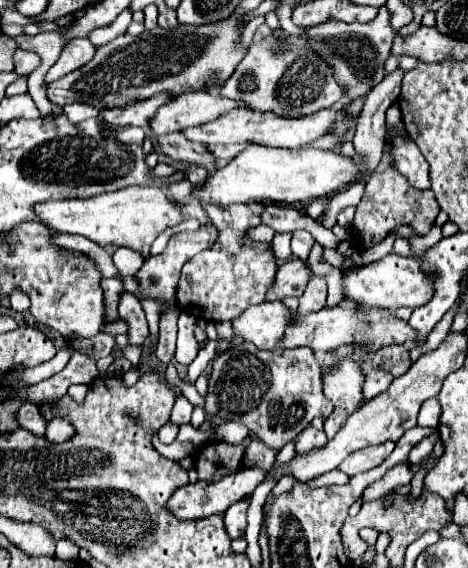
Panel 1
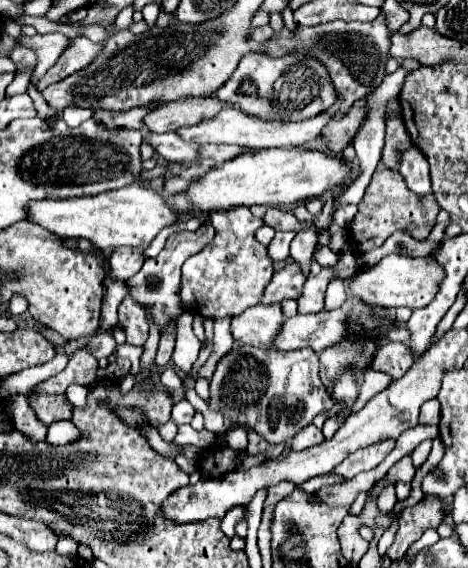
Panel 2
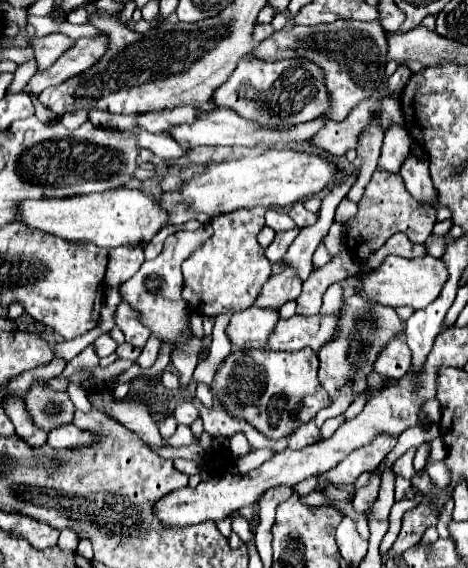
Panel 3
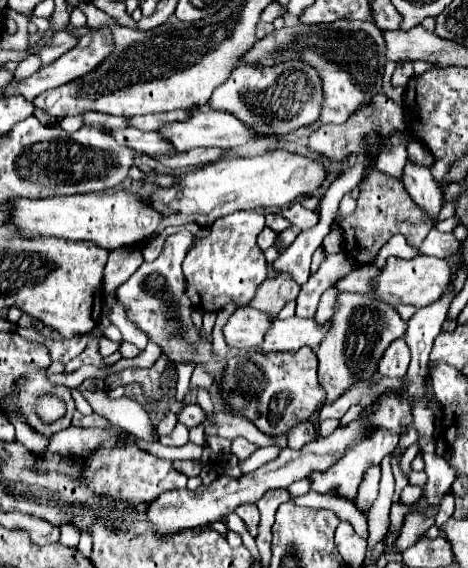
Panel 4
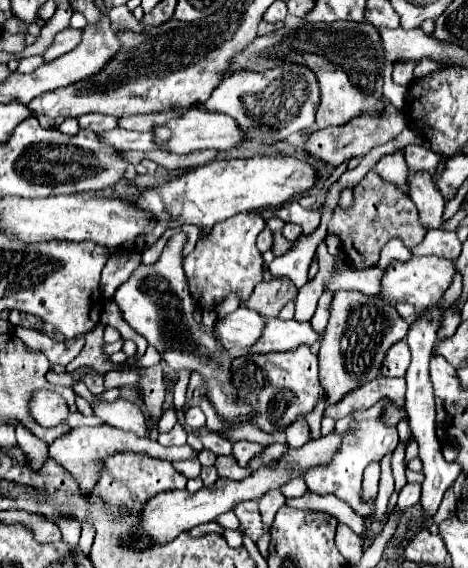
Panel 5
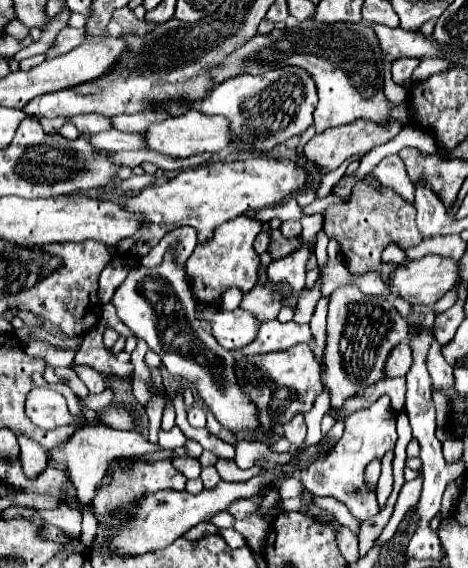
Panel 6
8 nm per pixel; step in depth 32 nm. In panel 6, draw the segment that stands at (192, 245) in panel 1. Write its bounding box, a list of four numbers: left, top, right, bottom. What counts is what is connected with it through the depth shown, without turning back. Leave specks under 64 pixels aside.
[112,250,258,432]

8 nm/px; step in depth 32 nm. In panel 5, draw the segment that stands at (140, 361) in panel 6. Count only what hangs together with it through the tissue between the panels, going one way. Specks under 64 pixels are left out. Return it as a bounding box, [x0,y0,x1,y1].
[102,302,148,358]

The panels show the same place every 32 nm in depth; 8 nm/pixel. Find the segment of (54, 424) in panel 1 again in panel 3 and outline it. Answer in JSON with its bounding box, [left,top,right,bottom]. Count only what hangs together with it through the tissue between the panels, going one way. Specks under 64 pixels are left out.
[48,424,92,448]

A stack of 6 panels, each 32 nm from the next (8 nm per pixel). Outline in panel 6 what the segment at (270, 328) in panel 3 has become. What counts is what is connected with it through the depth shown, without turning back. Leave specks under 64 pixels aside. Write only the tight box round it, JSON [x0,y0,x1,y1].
[210,308,260,350]

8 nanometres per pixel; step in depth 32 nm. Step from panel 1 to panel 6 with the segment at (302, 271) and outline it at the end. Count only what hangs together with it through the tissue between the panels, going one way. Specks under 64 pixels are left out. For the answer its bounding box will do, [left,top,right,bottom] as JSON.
[240,282,292,322]

